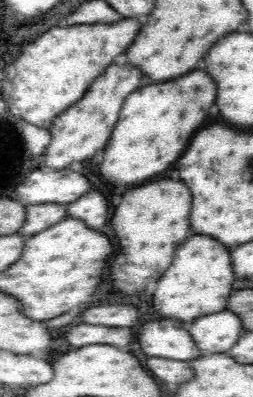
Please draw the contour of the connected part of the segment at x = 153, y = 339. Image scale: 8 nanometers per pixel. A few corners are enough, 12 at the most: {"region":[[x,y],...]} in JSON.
{"region":[[180,320],[146,322],[140,346],[148,356],[200,356]]}

